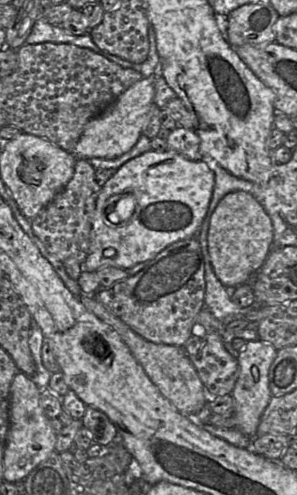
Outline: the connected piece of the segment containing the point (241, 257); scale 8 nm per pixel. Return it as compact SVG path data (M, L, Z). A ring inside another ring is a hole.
M248 192L225 195L210 217L207 233L208 252L213 270L227 288L249 282L273 247L273 225L261 204Z

